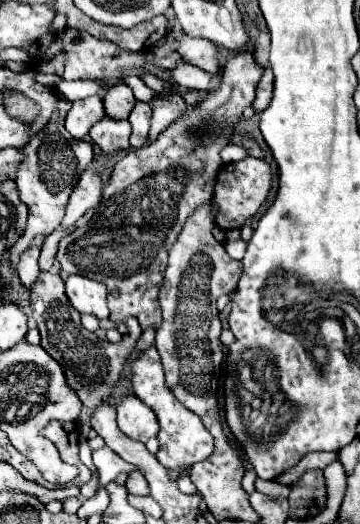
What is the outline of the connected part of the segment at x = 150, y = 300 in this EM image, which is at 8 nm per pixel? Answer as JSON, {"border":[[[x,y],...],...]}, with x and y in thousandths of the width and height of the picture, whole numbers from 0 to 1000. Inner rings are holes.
{"border":[[[664,97],[636,109],[631,124],[619,128],[614,162],[603,174],[586,174],[581,185],[547,200],[525,204],[525,212],[475,235],[436,265],[431,273],[414,273],[392,284],[364,284],[347,300],[336,300],[314,326],[314,345],[292,353],[286,384],[275,387],[269,406],[258,418],[231,433],[197,445],[192,452],[169,456],[158,494],[169,502],[169,521],[214,521],[236,525],[247,532],[292,540],[303,555],[303,609],[308,613],[342,613],[353,605],[381,605],[392,624],[431,624],[450,613],[447,590],[436,582],[436,559],[442,544],[453,536],[464,479],[475,475],[481,460],[508,437],[514,418],[536,406],[547,391],[581,387],[592,376],[592,353],[608,319],[619,315],[608,288],[636,273],[636,254],[658,227],[669,223],[675,208],[703,197],[714,158],[731,143],[731,124],[708,116],[703,97]]]}

